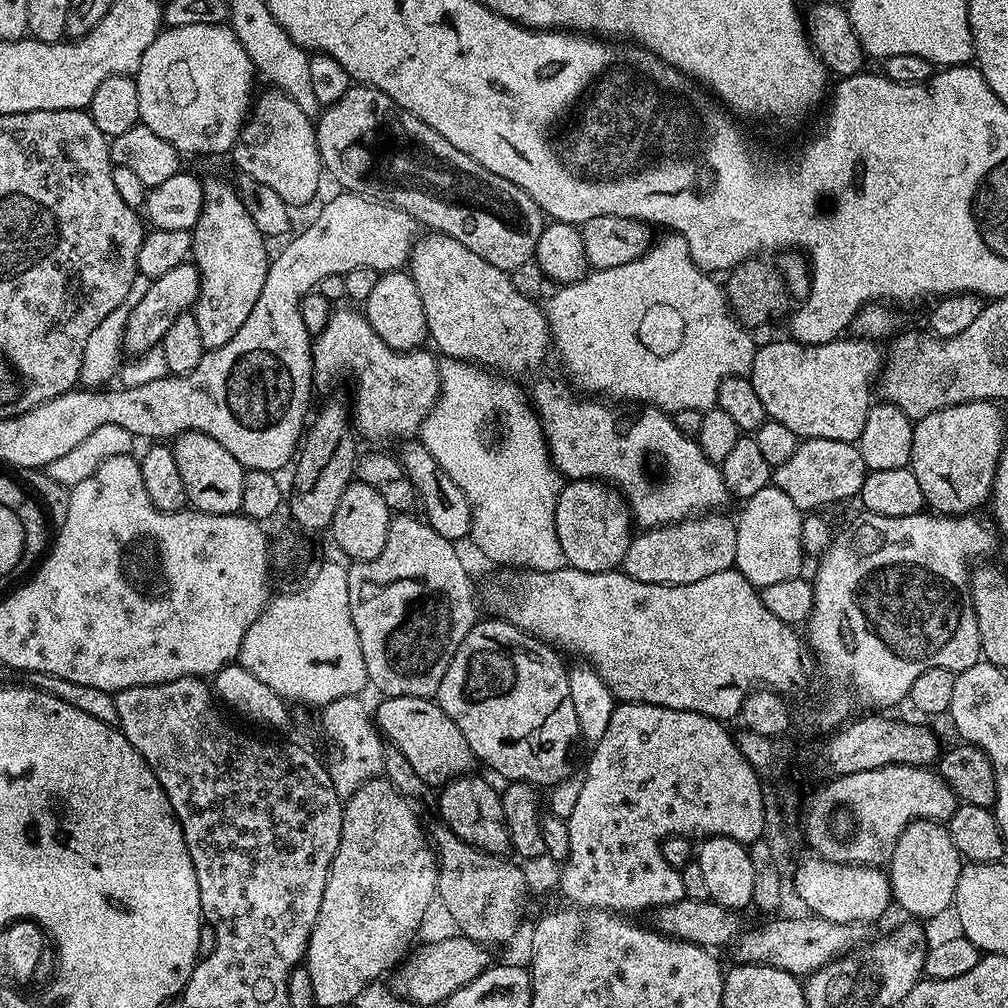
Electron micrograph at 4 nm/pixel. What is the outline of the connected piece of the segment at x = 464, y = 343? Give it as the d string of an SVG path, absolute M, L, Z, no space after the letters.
M435 230L421 235L412 245L410 257L410 275L418 286L418 298L422 298L422 310L426 310L426 326L431 343L436 343L449 360L467 360L470 364L479 364L497 374L508 378L520 378L523 372L536 368L553 347L552 332L548 329L545 309L537 301L522 298L514 290L512 277L507 272L490 266L486 258L478 258L474 250L466 250L462 242L445 232Z

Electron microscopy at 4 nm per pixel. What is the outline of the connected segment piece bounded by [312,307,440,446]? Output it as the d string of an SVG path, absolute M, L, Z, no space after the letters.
M337 307L330 322L326 322L326 330L315 333L312 341L312 379L315 387L320 389L328 388L349 376L356 387L356 401L351 401L350 404L355 431L372 443L369 445L384 446L382 444L387 440L403 441L405 438L415 437L440 396L440 360L424 351L395 352L393 348L386 346L386 342L382 342L382 338L378 338L378 334L374 334L363 311L356 309L355 312L352 308Z

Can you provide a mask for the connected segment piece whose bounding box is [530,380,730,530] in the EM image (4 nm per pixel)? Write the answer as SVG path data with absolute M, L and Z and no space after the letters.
M544 380L530 392L531 403L540 418L540 427L544 429L544 439L548 442L548 455L552 457L552 464L561 477L569 481L602 480L615 486L626 501L635 523L644 530L723 509L723 504L730 500L728 487L720 473L720 465L706 458L700 443L689 433L678 430L669 413L651 406L641 407L641 412L635 412L632 409L635 407L621 406L616 402L599 404L596 401L599 399L581 398L565 384L560 380L553 384Z

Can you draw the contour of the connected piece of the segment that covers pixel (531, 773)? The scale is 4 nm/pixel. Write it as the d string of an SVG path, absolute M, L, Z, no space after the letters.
M503 618L492 619L496 620L481 619L468 631L466 638L458 646L454 658L450 658L450 666L446 666L446 674L442 674L442 682L438 686L434 699L441 710L452 719L454 726L458 726L458 730L462 730L462 738L466 738L473 757L479 763L481 760L486 767L493 768L498 775L505 776L505 781L523 782L533 786L541 786L540 784L551 786L562 782L568 777L569 772L573 771L572 755L576 752L576 744L581 743L578 714L574 714L574 701L570 699L569 669L564 668L563 662L560 661L561 653L553 645L544 643L536 636L531 636L529 632L523 632L521 628L508 623Z

